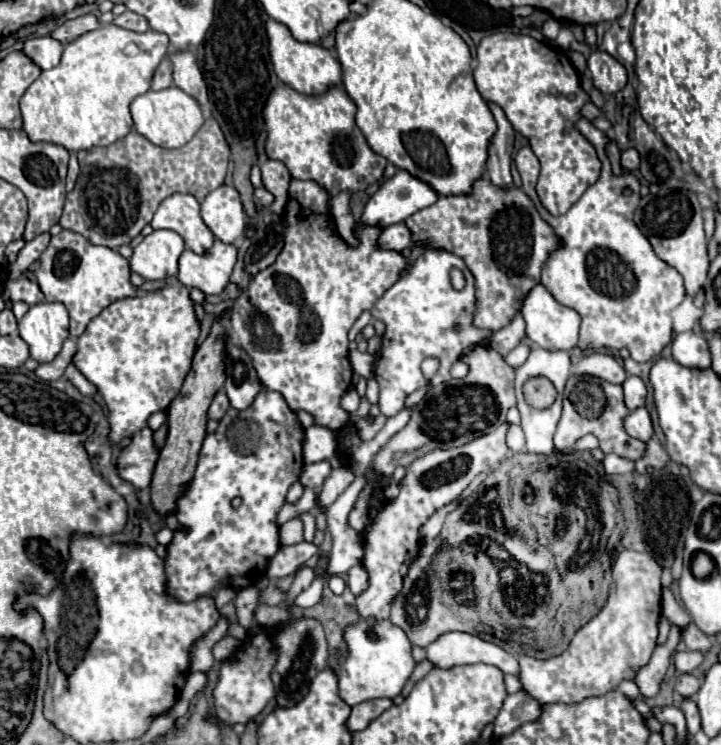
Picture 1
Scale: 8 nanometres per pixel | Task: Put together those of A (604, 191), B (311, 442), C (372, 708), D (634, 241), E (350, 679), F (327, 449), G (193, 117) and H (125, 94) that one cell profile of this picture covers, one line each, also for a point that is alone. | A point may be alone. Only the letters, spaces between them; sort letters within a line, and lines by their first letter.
A D
B F
C
E
G
H

